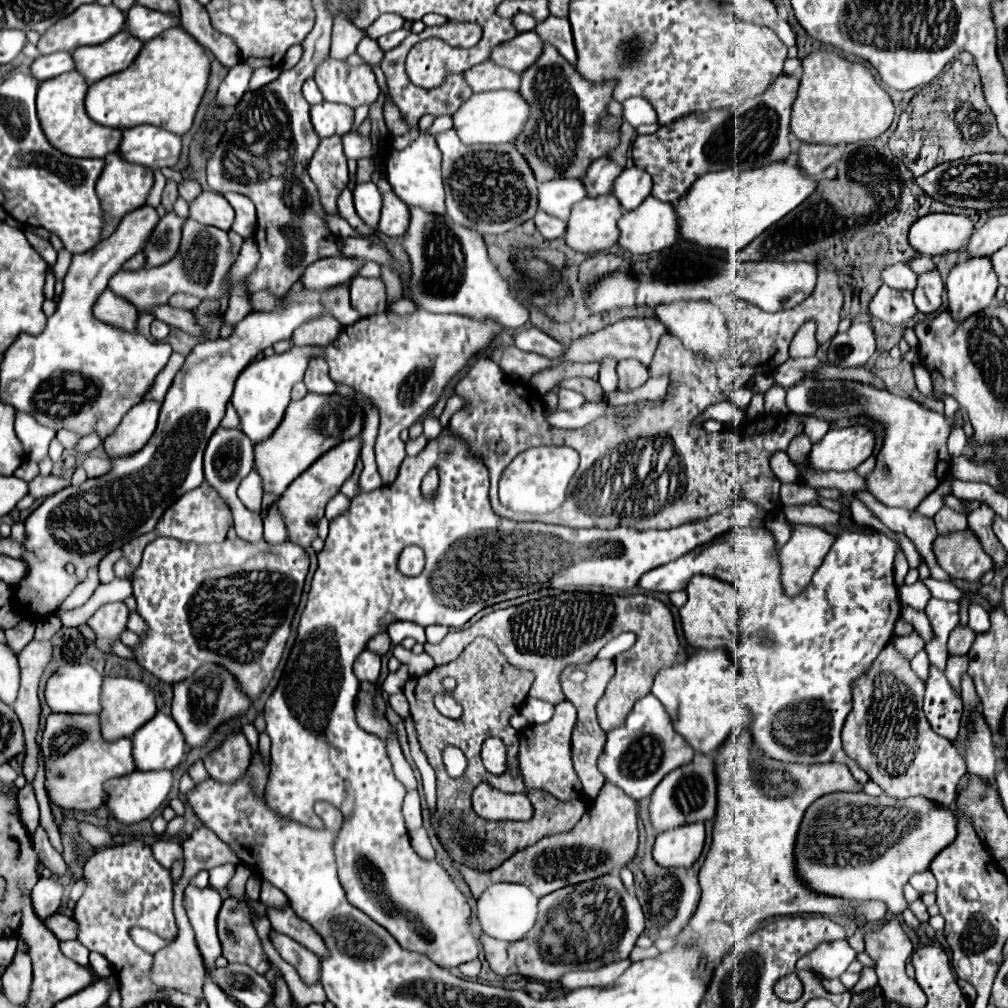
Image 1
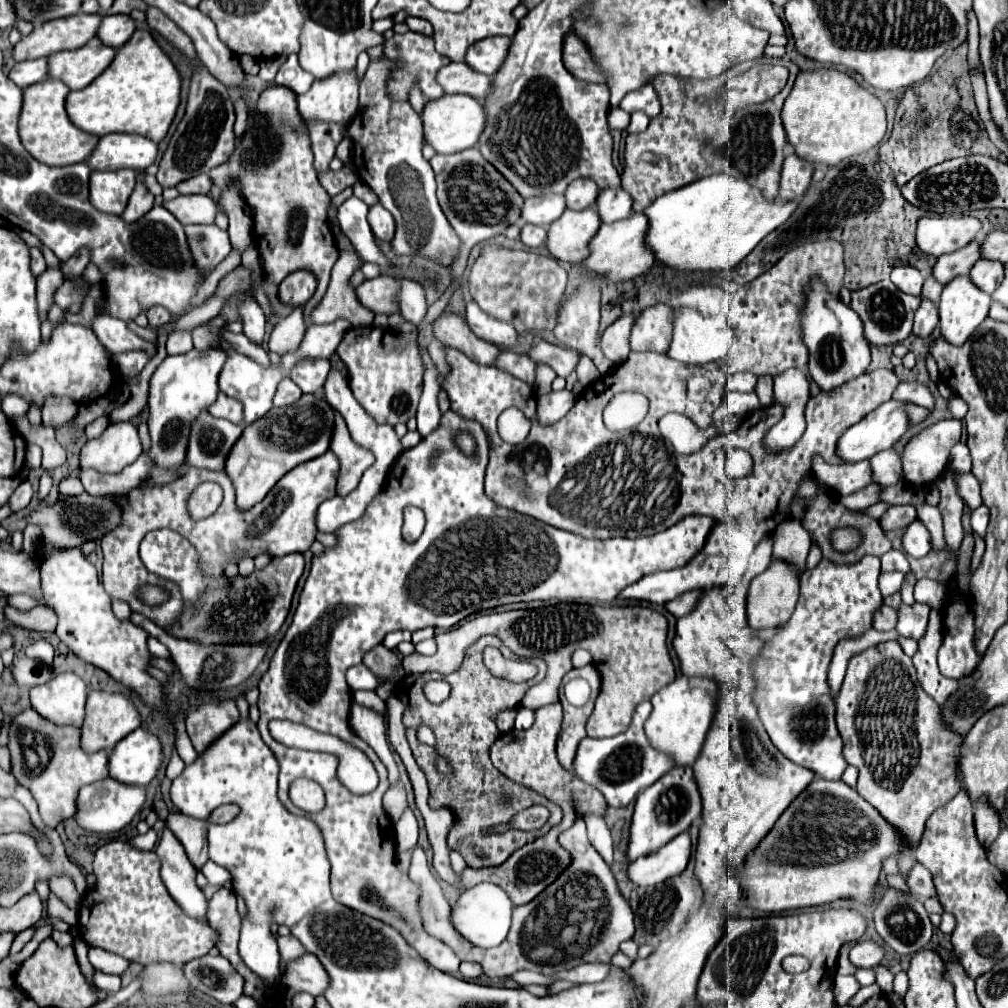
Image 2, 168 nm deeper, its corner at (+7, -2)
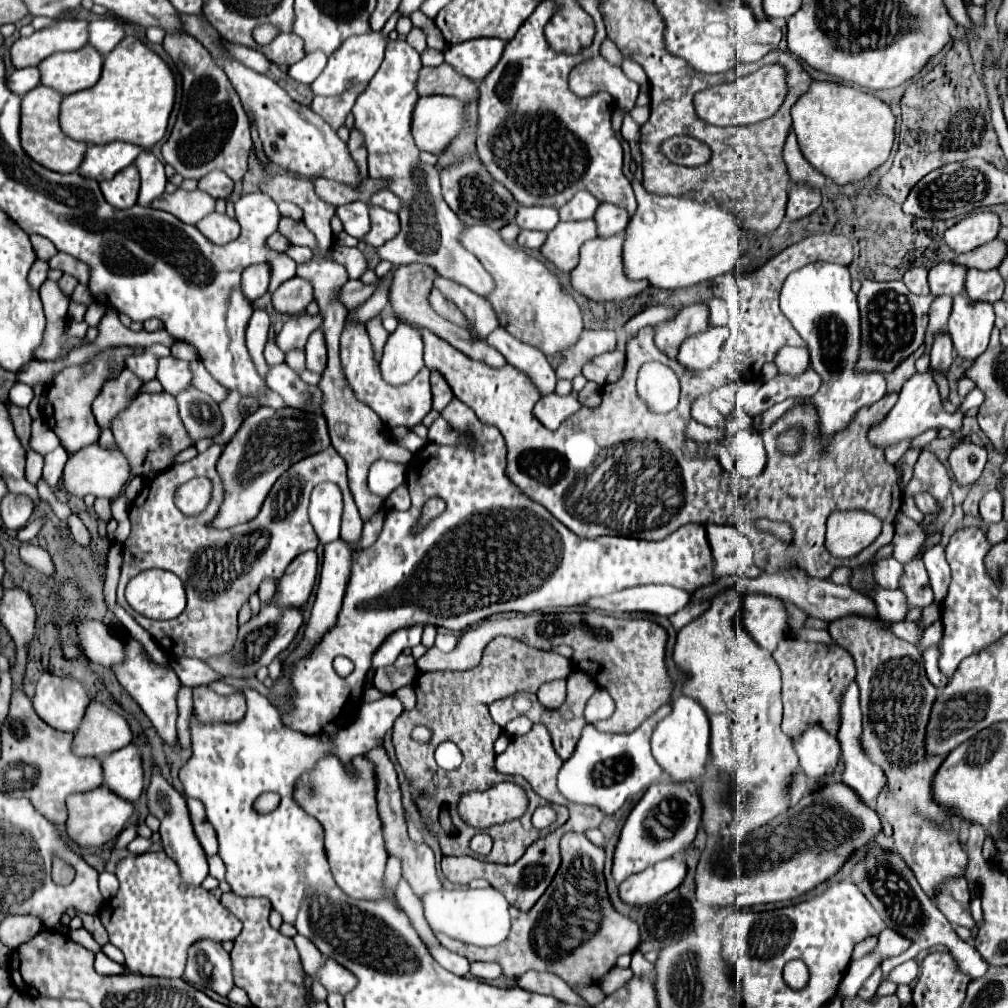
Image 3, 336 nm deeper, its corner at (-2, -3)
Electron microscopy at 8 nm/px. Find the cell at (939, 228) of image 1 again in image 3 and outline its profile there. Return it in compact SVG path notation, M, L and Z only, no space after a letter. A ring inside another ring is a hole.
M971 212L945 232L945 242L957 254L963 254L975 250L985 242L995 240L997 232L999 232L999 216L995 212Z

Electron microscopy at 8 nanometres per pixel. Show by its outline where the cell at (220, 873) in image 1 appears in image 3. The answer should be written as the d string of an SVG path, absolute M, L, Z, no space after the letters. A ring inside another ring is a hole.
M215 854L215 856L207 858L207 862L209 862L209 874L213 878L217 878L217 880L223 880L225 878L225 864L223 864L223 860Z

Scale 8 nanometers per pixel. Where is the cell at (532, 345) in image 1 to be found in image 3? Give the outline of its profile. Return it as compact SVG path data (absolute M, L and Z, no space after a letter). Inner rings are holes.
M613 350L613 352L597 356L593 362L583 366L583 376L587 380L603 386L605 382L611 384L611 382L619 380L623 374L623 366L625 366L625 352Z

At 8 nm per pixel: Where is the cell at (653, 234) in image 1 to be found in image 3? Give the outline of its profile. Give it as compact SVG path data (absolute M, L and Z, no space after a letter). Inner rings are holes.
M617 234L613 238L593 238L581 246L581 258L577 268L571 272L571 286L575 292L583 294L589 300L595 302L611 302L611 300L625 300L641 290L645 290L649 284L645 280L629 280L623 274L623 234Z

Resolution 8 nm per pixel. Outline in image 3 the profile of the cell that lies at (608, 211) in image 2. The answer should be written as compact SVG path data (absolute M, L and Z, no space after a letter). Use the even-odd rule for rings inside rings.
M601 204L595 212L595 224L599 238L611 238L627 228L629 214L613 204Z

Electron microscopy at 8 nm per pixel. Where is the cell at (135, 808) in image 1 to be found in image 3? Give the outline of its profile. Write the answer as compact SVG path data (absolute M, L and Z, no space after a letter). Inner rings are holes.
M95 788L83 794L71 794L67 798L67 822L65 822L67 836L81 848L103 846L125 828L125 822L129 820L131 814L133 814L133 804L111 794L105 788Z

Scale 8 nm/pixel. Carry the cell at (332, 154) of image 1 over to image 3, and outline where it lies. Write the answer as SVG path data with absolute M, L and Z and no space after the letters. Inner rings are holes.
M367 84L363 86L355 86L355 90L347 90L347 94L339 94L335 98L315 98L313 100L313 110L331 126L331 128L339 128L345 124L347 114L351 112L357 96L367 88Z

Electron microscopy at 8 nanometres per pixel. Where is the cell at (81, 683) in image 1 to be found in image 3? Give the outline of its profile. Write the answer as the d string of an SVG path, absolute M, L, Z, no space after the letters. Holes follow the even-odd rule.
M45 672L37 682L33 708L55 730L75 732L89 706L89 696L73 678L59 678Z

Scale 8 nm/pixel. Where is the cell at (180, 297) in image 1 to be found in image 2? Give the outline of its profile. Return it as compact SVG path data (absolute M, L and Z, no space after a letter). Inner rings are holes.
M150 307L148 309L148 321L150 321L150 327L160 327L164 323L170 321L170 311L166 311L166 307Z

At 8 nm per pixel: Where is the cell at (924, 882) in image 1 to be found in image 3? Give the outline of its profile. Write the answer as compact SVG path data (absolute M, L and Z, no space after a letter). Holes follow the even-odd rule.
M953 878L951 882L947 882L947 886L943 884L943 888L939 888L937 908L945 914L945 918L953 926L963 926L967 930L973 930L977 926L977 922L971 916L969 902L971 902L971 892L965 878Z

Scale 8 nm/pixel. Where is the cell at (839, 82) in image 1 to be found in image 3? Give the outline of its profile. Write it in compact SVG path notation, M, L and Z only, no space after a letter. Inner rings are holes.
M813 82L795 102L791 116L805 160L839 186L867 178L889 158L895 136L895 116L885 102L869 92L835 82Z

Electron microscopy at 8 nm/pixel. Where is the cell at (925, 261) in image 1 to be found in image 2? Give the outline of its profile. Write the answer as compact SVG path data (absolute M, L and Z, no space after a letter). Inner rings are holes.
M928 275L924 279L924 289L922 289L922 295L928 297L928 299L934 299L938 301L940 299L940 291L942 291L942 285L938 285L938 281L934 281L932 275Z

